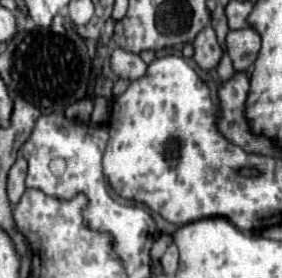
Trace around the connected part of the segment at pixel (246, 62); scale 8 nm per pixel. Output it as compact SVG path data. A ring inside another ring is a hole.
M253 28L231 30L227 34L227 52L233 60L235 70L239 72L251 68L251 64L257 60L259 48L261 48L261 38Z

